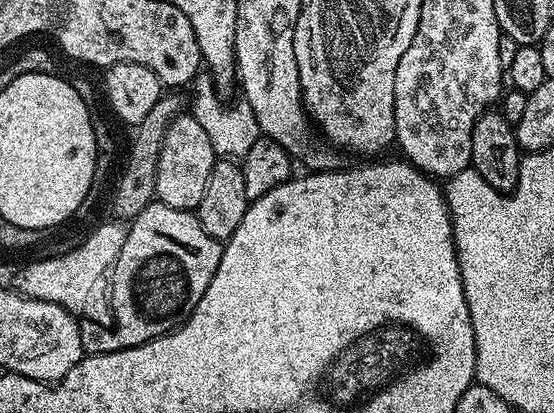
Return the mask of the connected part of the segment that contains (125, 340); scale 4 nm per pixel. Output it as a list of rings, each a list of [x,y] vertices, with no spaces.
[[[159,202],[148,204],[142,214],[131,220],[127,230],[122,250],[110,273],[112,325],[108,327],[84,322],[80,326],[82,346],[88,354],[142,346],[180,327],[191,316],[194,306],[198,306],[202,294],[206,294],[206,286],[210,286],[210,278],[214,278],[214,270],[218,270],[218,262],[224,253],[221,241],[210,238],[210,234],[202,230],[195,211],[178,210]]]

